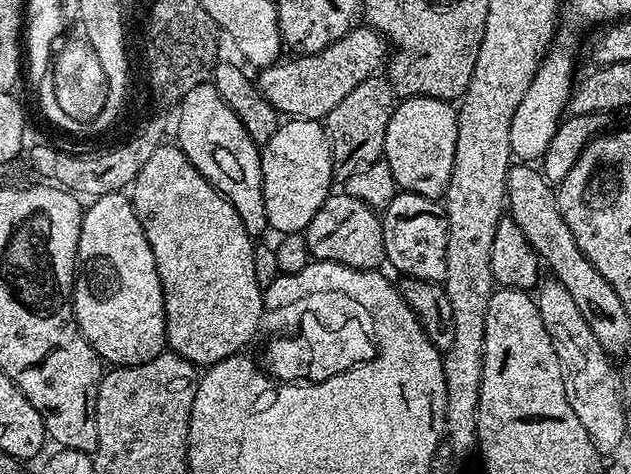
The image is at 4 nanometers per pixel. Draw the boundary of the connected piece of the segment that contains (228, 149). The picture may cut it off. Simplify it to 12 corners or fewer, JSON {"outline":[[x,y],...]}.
{"outline":[[215,86],[180,99],[175,141],[248,234],[269,224],[261,147]]}

